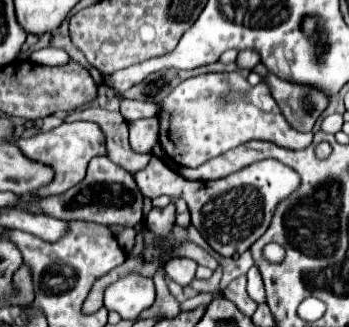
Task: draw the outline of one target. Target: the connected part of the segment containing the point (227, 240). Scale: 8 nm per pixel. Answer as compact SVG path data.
M151 157L149 165L133 175L141 193L149 199L169 195L171 199L185 199L191 211L191 221L203 239L223 257L247 251L271 225L277 205L295 193L301 185L301 177L291 167L277 159L263 159L215 181L187 181L177 171L167 167L163 159Z

